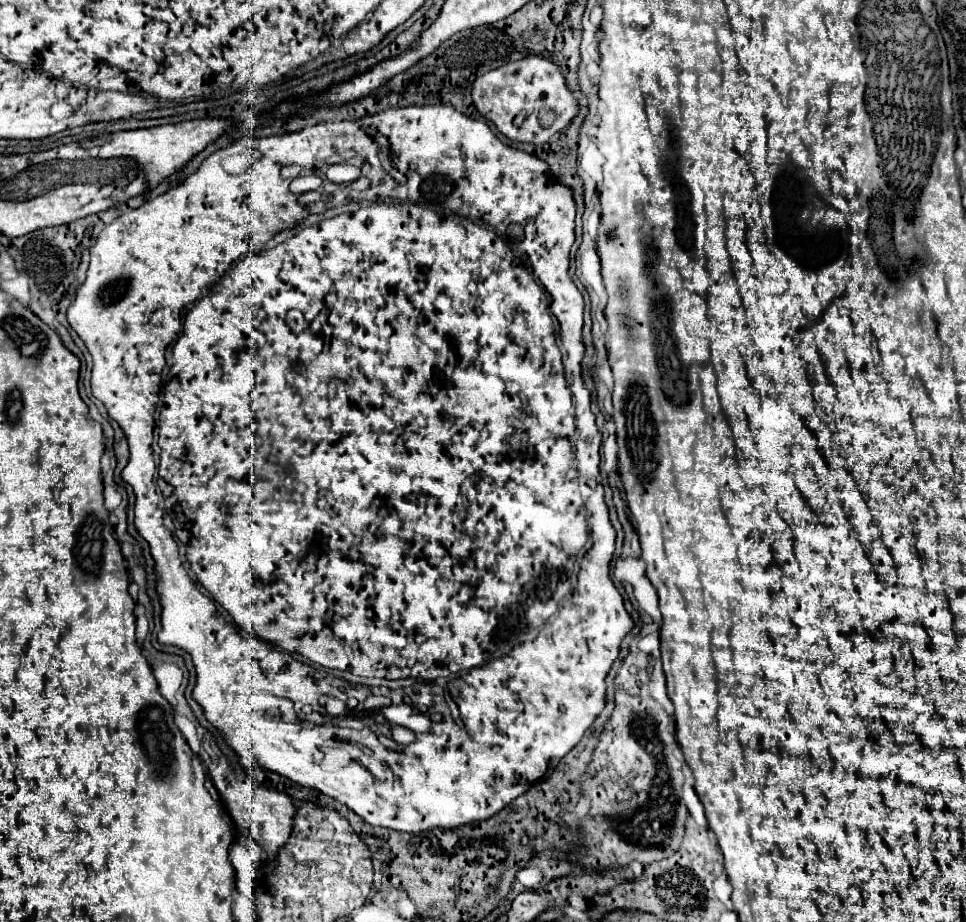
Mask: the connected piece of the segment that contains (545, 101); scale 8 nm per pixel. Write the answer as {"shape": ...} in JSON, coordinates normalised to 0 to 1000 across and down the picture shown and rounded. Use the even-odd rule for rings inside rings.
{"shape":[[[549,60],[538,66],[530,66],[518,75],[511,75],[491,88],[489,107],[493,120],[509,131],[520,146],[528,153],[540,153],[561,157],[569,146],[582,142],[590,129],[598,123],[598,110],[590,103],[584,84],[569,64]],[[559,120],[573,120],[573,133],[569,138],[559,136]]]}

